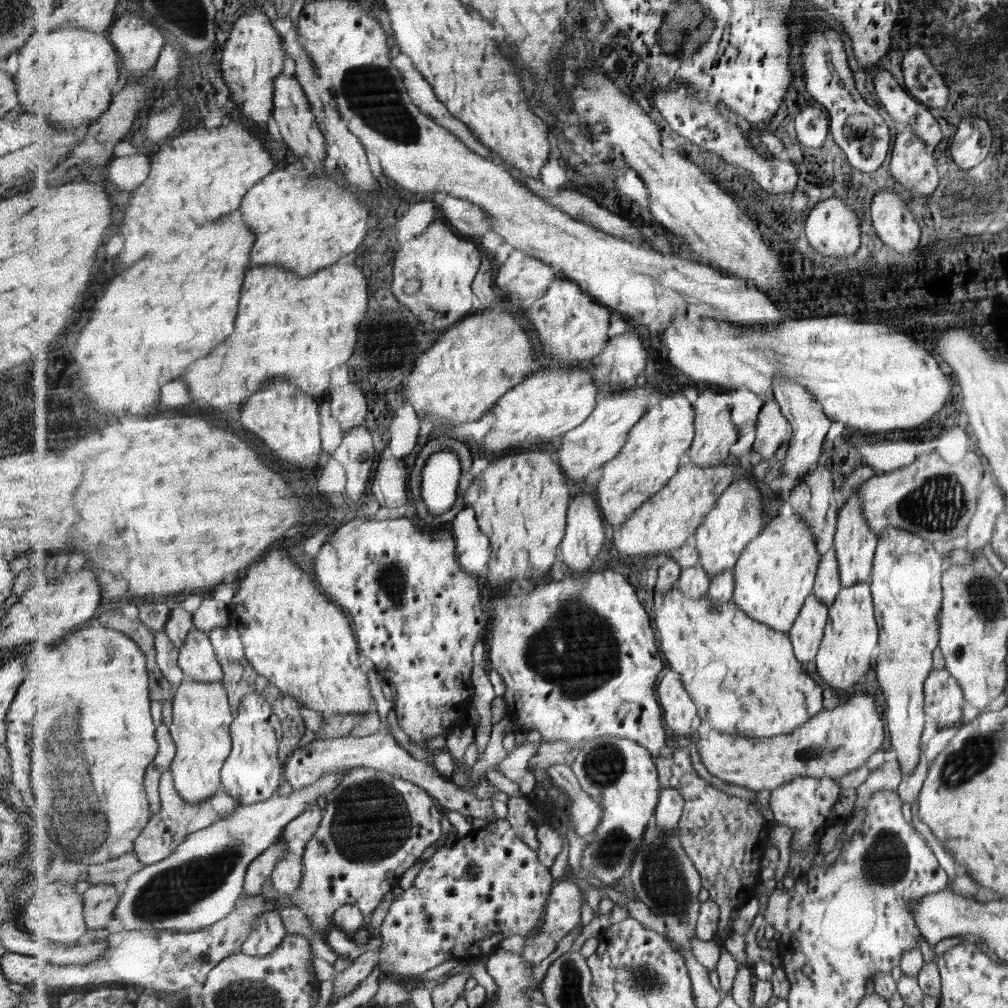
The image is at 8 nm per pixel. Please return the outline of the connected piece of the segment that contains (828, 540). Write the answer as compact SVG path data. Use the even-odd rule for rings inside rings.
M817 467L804 477L799 476L794 479L796 485L790 494L794 512L800 514L803 520L812 528L814 537L818 540L818 549L822 556L834 547L836 530L838 527L838 511L840 505L835 492L835 480L833 472L829 468Z

